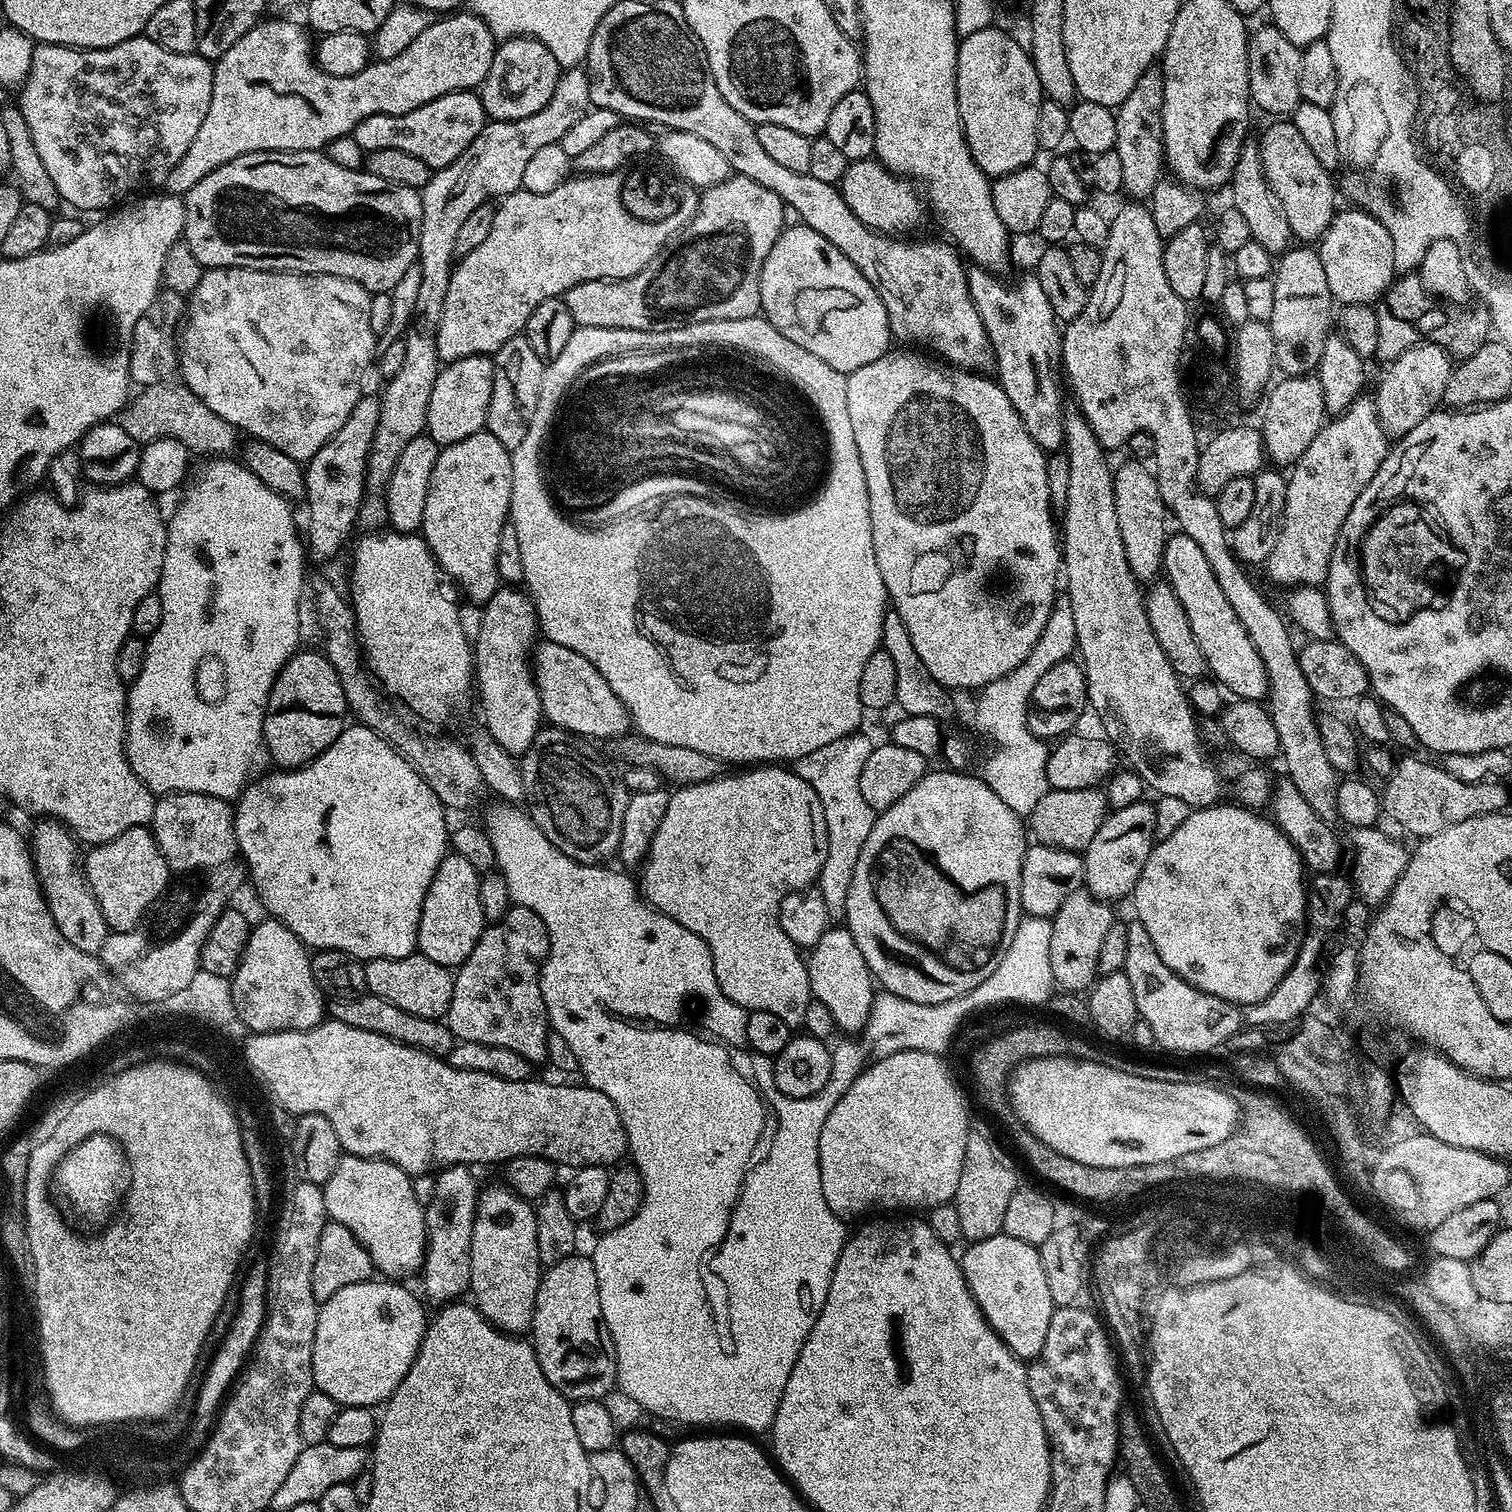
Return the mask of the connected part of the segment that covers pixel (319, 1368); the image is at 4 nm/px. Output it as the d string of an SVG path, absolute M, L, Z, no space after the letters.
M384 1278L363 1280L354 1286L342 1286L338 1294L319 1305L312 1355L312 1382L315 1391L326 1393L336 1400L337 1405L345 1408L372 1408L383 1405L398 1382L406 1378L418 1354L420 1343L424 1341L424 1329L430 1320L427 1315L424 1317L421 1297L416 1297L410 1289L403 1288L400 1284L403 1283L389 1282Z

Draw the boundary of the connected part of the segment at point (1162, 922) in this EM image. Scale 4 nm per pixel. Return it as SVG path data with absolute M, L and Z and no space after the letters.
M1217 802L1210 808L1193 810L1170 834L1170 838L1159 841L1153 847L1150 858L1146 858L1146 866L1142 866L1142 874L1132 892L1130 903L1136 907L1135 919L1146 926L1146 934L1150 934L1150 942L1154 950L1158 950L1158 958L1174 970L1186 982L1190 982L1198 990L1206 994L1214 994L1223 1000L1229 1000L1237 1006L1247 1006L1262 1002L1282 982L1282 978L1292 969L1292 963L1298 958L1300 947L1308 926L1308 897L1306 895L1306 865L1300 858L1300 851L1292 845L1290 838L1267 815L1248 807L1241 807L1236 802Z

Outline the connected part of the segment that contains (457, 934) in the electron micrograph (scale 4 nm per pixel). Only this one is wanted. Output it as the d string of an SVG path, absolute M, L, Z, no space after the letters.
M455 854L445 855L430 882L430 890L426 890L416 935L419 955L430 958L430 962L438 962L449 970L459 968L466 962L466 958L470 958L470 950L474 950L486 927L482 902L478 902L480 878L481 873L476 872L474 866L466 862L466 858Z

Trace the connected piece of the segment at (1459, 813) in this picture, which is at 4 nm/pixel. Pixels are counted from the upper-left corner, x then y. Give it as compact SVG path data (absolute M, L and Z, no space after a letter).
M1404 754L1395 761L1388 784L1382 788L1382 808L1388 812L1415 838L1433 836L1454 822L1466 822L1466 818L1485 816L1491 812L1505 811L1509 806L1508 792L1503 783L1495 779L1483 780L1476 784L1467 784L1451 777L1439 763L1431 764L1428 760L1419 760L1416 754Z

